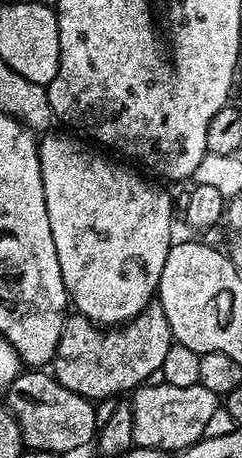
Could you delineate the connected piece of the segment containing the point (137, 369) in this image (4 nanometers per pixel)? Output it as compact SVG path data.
M157 302L147 305L125 325L108 330L99 329L78 312L71 315L63 321L51 372L59 384L90 400L110 399L119 392L142 387L149 374L162 371L169 346L174 344L168 318Z

